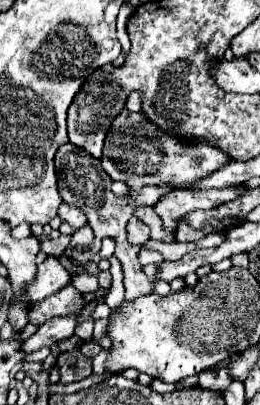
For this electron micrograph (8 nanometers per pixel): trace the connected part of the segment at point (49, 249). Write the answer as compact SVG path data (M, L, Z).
M61 235L57 239L45 239L41 241L41 251L47 255L60 257L69 246L71 236Z

